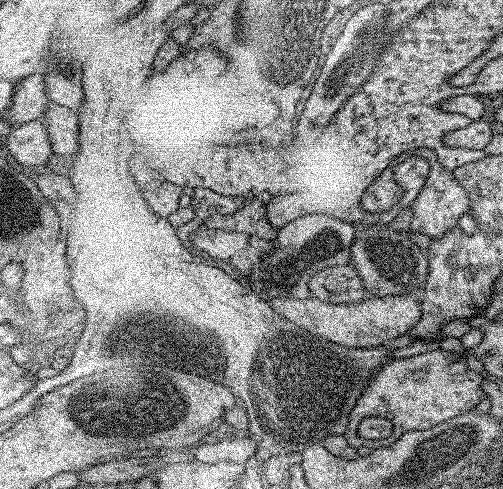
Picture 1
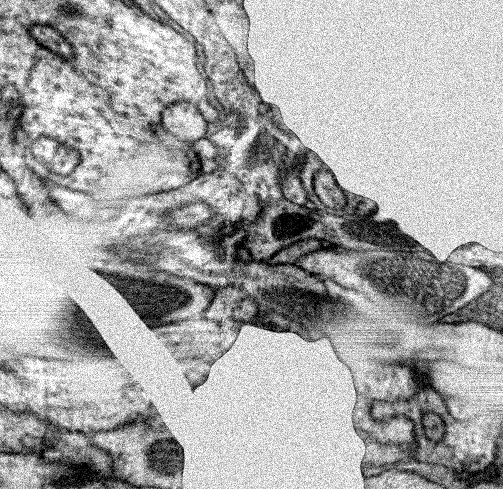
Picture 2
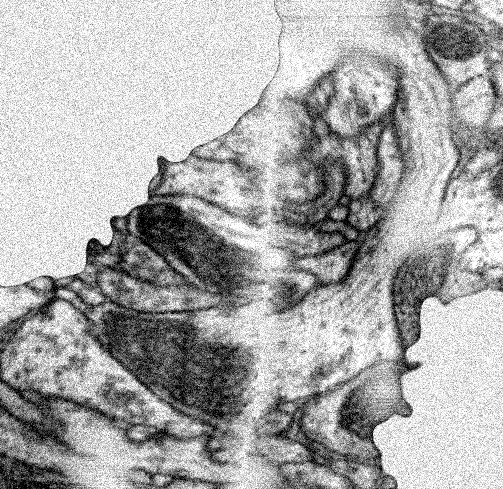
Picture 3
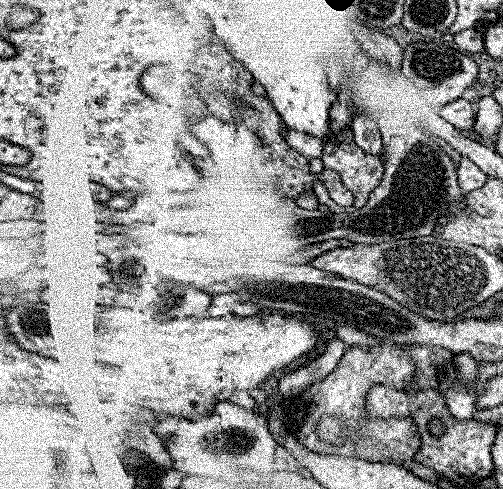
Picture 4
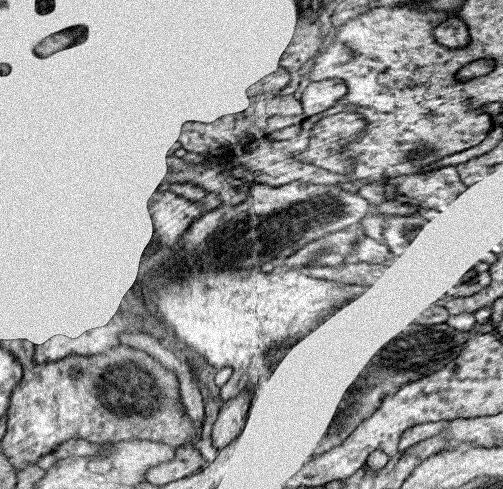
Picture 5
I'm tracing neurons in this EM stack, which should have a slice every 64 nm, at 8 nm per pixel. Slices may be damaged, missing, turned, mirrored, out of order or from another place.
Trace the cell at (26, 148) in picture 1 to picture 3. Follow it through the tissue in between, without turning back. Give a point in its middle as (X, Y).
(500, 117)

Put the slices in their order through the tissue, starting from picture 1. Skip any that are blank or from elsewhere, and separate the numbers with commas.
1, 3, 5, 4, 2

